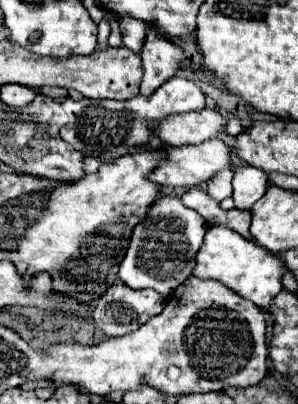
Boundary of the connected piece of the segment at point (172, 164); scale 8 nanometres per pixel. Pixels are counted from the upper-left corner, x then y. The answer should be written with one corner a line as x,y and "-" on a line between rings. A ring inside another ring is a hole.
207,140
199,146
161,146
161,148
169,148
167,150
167,160
163,160
157,170
149,176
153,182
161,184
161,186
171,186
171,188
197,188
197,186
205,186
219,170
233,170
233,162
231,162
231,146
227,146
223,140

